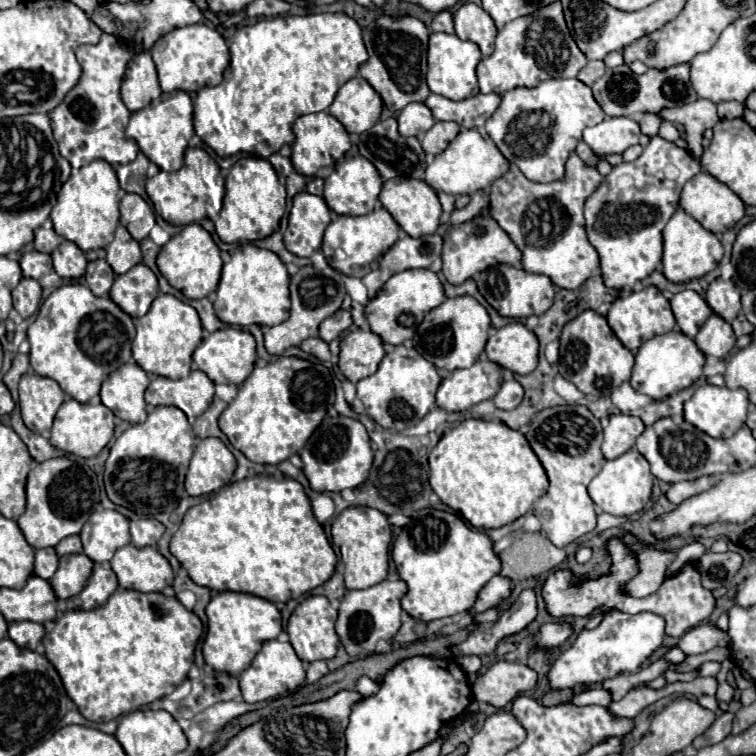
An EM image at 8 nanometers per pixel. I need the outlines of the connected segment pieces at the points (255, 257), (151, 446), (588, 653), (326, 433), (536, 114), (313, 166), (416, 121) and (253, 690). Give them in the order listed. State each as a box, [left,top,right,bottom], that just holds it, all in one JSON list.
[[214,244,290,326],[104,408,194,516],[548,610,664,690],[300,416,372,492],[486,78,604,182],[290,112,350,176],[398,102,436,136],[240,640,306,702]]

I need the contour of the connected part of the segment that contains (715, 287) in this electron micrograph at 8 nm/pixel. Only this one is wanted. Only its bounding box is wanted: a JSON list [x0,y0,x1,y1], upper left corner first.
[706,278,740,322]

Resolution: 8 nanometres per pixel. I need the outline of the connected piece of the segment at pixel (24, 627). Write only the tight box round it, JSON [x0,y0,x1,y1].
[8,622,44,650]

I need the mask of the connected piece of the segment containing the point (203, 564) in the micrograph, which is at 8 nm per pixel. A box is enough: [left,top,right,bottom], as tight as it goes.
[170,474,336,604]

